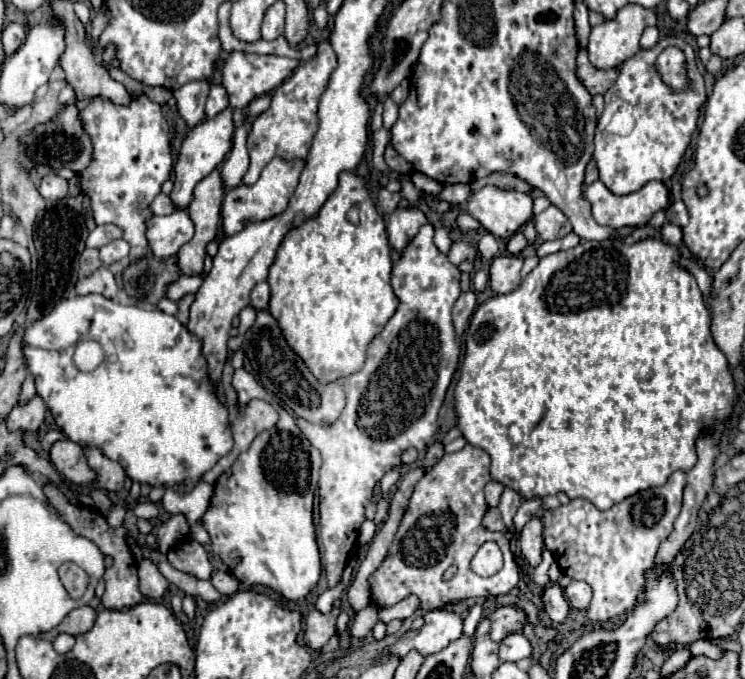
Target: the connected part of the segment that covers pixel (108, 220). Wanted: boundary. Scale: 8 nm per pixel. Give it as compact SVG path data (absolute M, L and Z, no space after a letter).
M136 96L130 106L94 98L80 112L80 118L94 144L94 160L80 174L82 192L92 200L96 224L116 224L122 228L122 238L130 244L130 260L136 262L136 258L144 258L150 250L146 238L146 220L152 218L150 204L160 194L174 166L168 122L160 104L146 96Z

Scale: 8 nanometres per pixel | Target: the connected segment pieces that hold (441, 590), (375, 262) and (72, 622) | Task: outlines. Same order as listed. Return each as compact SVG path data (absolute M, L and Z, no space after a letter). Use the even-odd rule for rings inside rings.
M466 444L460 452L444 454L444 458L422 476L400 522L394 546L370 578L372 602L380 608L388 608L406 596L416 594L424 610L436 610L450 600L502 596L518 584L520 576L510 552L510 540L504 532L490 532L482 526L482 516L488 512L488 504L484 502L484 486L490 480L488 468L488 452ZM488 540L500 546L504 568L490 578L482 578L470 570L470 560ZM450 564L458 566L458 574L450 582L442 582L442 574Z
M342 172L338 188L328 196L320 212L302 226L288 232L268 276L268 286L272 292L268 312L280 322L280 330L284 330L288 346L296 350L318 382L336 382L364 366L368 344L376 334L380 334L398 306L398 298L390 284L390 272L392 248L388 242L384 218L370 198L366 182L350 172ZM354 204L358 204L360 210L358 224L350 224L346 218Z
M80 606L76 610L72 610L72 614L68 614L68 618L64 618L64 622L50 634L44 634L44 638L52 640L56 634L60 632L68 632L72 636L80 636L84 632L88 632L96 622L96 610L92 606Z

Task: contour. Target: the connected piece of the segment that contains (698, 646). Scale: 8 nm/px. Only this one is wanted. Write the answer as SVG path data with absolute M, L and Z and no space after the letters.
M698 640L698 642L690 644L690 650L692 650L694 656L702 654L702 656L708 656L708 658L712 658L712 660L720 660L720 658L724 656L724 652L726 652L724 648L716 646L716 644L710 642L710 640Z

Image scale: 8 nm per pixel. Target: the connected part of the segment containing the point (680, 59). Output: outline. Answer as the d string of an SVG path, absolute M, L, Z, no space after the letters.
M666 48L658 60L656 60L658 72L662 76L662 80L674 88L676 92L684 90L688 86L688 78L686 78L686 60L682 50L678 48Z

